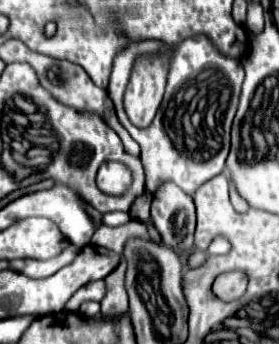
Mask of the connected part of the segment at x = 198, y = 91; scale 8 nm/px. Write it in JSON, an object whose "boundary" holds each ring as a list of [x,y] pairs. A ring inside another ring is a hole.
{"boundary":[[[205,35],[189,37],[177,47],[165,47],[159,41],[133,43],[113,61],[113,73],[109,81],[109,97],[115,103],[117,117],[129,135],[141,145],[141,161],[147,175],[147,191],[153,195],[163,183],[175,183],[187,195],[193,195],[197,187],[215,175],[223,173],[229,153],[229,131],[237,111],[237,101],[243,83],[243,67],[239,61],[223,57]],[[141,55],[167,55],[169,75],[163,103],[155,121],[139,129],[135,127],[123,109],[123,95],[129,83],[135,59]]]}

